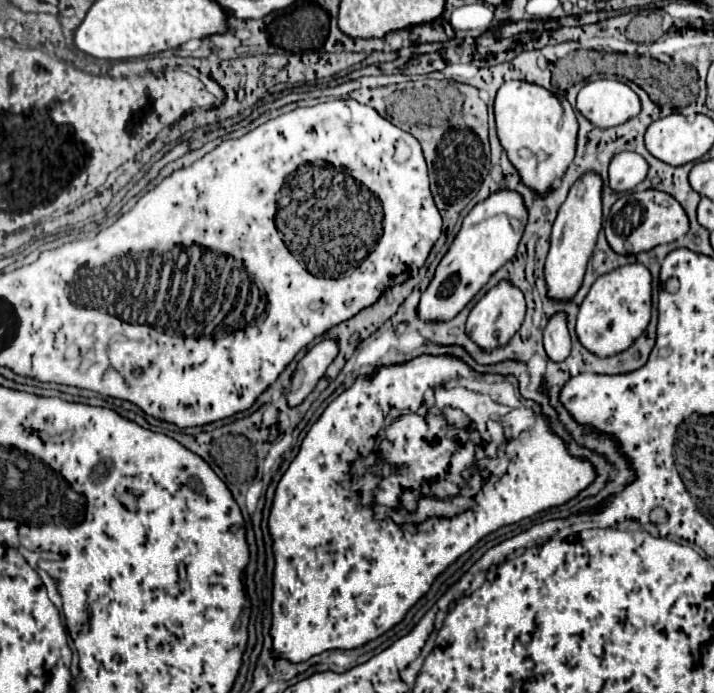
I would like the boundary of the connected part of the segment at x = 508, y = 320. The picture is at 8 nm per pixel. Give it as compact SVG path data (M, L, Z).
M507 280L499 282L495 288L491 288L471 310L469 318L467 318L467 326L465 332L467 336L485 352L491 352L495 348L505 346L515 332L519 330L521 322L525 318L525 298L519 292L519 288L515 288L513 284L507 284Z

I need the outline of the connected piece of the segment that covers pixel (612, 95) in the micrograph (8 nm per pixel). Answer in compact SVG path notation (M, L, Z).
M599 78L581 88L577 110L597 128L611 128L635 118L641 112L641 100L627 84Z

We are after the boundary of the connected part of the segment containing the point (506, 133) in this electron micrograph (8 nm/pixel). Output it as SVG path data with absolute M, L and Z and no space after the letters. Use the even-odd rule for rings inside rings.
M513 80L503 84L497 92L495 122L501 146L509 162L517 168L521 182L539 196L547 196L555 180L563 178L575 156L577 118L569 102L559 102L557 96L537 84Z

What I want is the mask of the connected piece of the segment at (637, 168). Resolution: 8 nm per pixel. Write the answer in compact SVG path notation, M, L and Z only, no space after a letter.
M621 152L609 164L609 188L613 192L627 192L641 184L647 176L647 162L635 152Z

